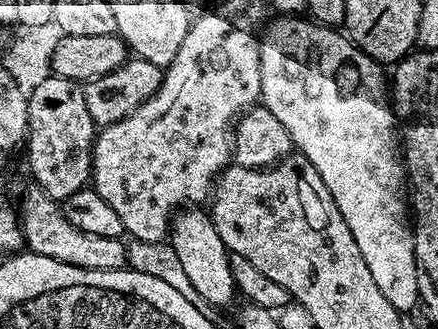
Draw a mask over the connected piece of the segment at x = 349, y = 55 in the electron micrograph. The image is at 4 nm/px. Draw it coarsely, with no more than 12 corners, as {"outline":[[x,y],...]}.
{"outline":[[275,17],[262,106],[321,173],[389,305],[420,302],[384,68]]}

